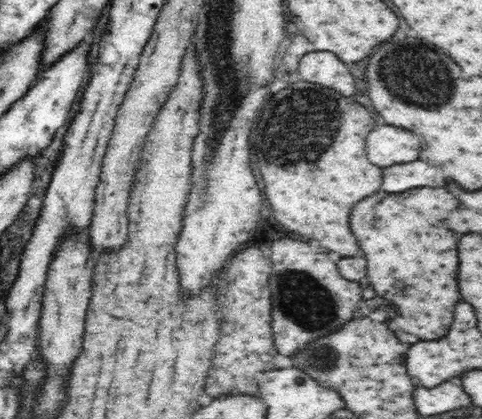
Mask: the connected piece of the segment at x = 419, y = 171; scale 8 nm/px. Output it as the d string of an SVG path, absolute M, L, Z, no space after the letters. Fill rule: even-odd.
M415 160L409 164L399 164L383 170L383 190L385 192L405 192L411 188L421 188L421 186L431 186L439 188L445 186L445 176L441 168L431 166L423 160Z

